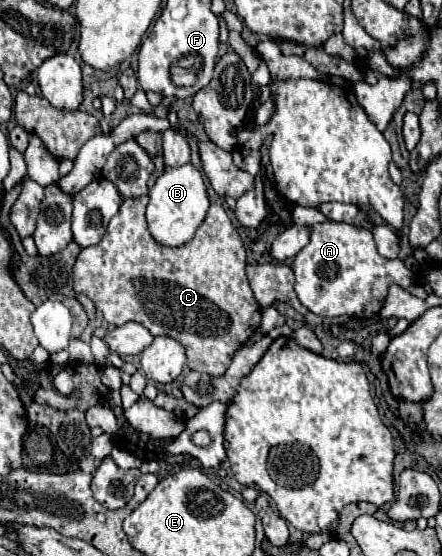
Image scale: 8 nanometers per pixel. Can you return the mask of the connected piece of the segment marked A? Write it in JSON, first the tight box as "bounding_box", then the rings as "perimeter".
{"bounding_box":[292,221,418,317],"perimeter":[[[324,221],[310,225],[308,231],[310,241],[296,253],[292,271],[296,275],[294,289],[300,303],[316,315],[372,317],[382,309],[388,295],[388,285],[396,283],[400,287],[410,287],[418,281],[400,259],[386,259],[378,253],[374,235],[366,227]]]}

